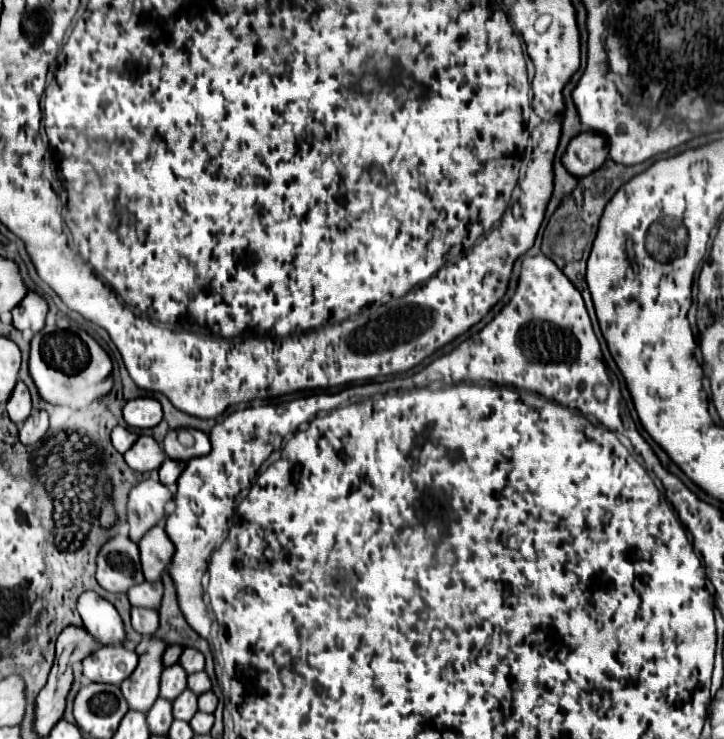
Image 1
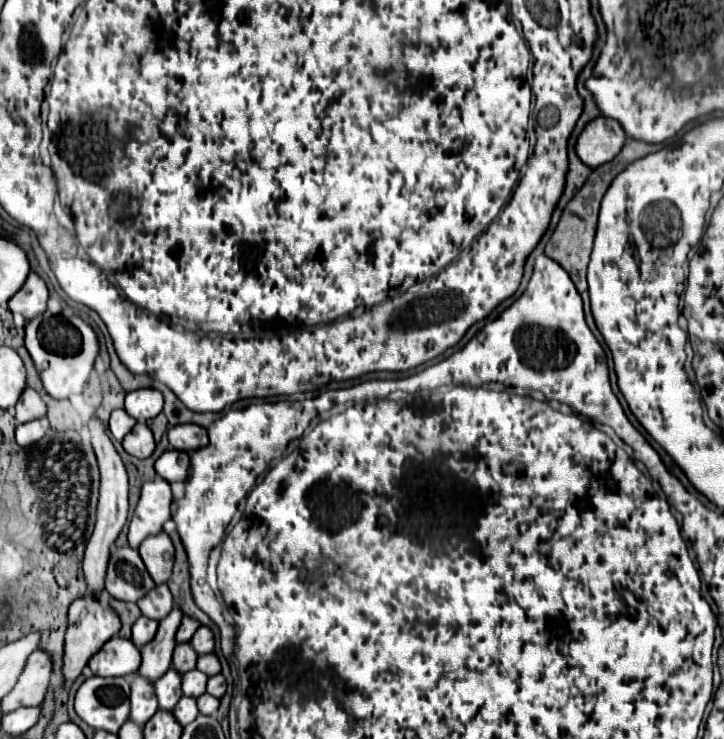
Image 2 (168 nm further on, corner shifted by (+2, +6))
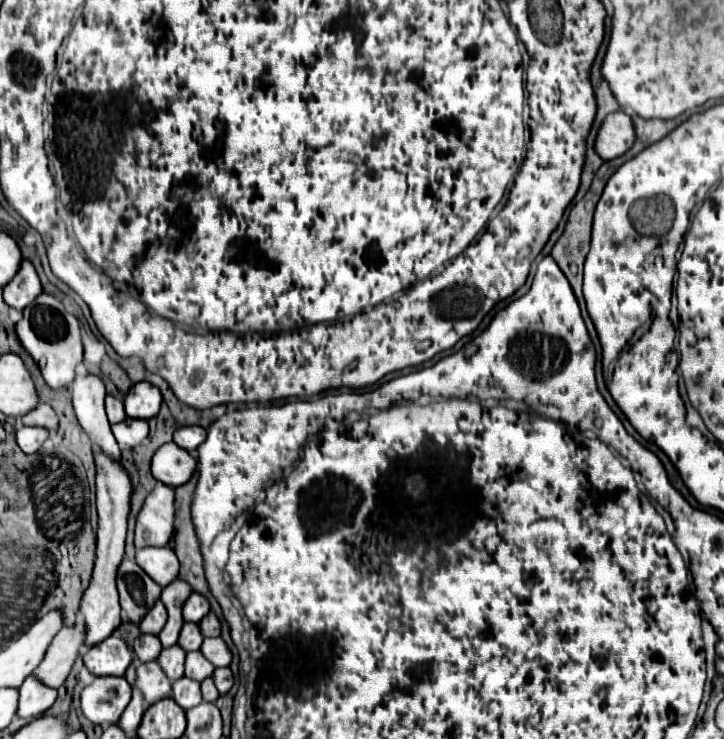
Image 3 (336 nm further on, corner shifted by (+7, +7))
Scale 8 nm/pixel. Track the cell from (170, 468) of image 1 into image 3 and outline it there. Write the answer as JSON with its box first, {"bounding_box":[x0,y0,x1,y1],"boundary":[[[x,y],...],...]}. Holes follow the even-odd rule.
{"bounding_box":[151,442,197,488],"boundary":[[[169,442],[155,452],[151,462],[151,472],[159,482],[177,488],[193,476],[195,466],[197,462],[195,458],[189,456],[187,450],[179,448],[175,442]]]}

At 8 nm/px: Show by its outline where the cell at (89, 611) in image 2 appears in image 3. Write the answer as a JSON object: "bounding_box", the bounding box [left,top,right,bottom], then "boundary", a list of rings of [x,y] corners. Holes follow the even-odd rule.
{"bounding_box":[79,450,131,648],"boundary":[[[95,450],[95,464],[97,464],[97,512],[99,512],[99,532],[97,532],[97,560],[93,568],[93,576],[89,588],[83,592],[79,602],[79,612],[83,614],[85,624],[85,646],[91,648],[105,638],[109,638],[119,626],[119,596],[115,590],[115,574],[117,566],[123,558],[125,534],[127,534],[127,516],[129,516],[129,496],[131,496],[131,482],[129,474],[121,468],[121,464],[111,462],[105,454]]]}

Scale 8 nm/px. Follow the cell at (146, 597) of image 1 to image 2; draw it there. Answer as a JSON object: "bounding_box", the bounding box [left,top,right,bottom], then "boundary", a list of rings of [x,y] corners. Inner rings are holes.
{"bounding_box":[138,585,172,621],"boundary":[[[158,585],[144,599],[140,599],[138,607],[144,617],[162,621],[172,611],[172,593],[166,585]]]}

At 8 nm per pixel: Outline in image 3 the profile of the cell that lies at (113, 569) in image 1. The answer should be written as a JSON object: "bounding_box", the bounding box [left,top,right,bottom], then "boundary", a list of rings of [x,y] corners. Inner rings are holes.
{"bounding_box":[117,558,161,622],"boundary":[[[123,558],[123,562],[119,564],[117,590],[119,590],[119,604],[125,616],[133,622],[139,622],[161,594],[161,586],[155,584],[139,568],[137,562],[131,562],[127,558]]]}

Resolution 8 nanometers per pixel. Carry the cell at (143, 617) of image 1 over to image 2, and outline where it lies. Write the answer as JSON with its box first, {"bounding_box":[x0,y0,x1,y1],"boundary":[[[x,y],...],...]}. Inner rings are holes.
{"bounding_box":[132,617,158,647],"boundary":[[[140,617],[140,619],[134,623],[134,627],[132,627],[132,643],[134,643],[136,647],[144,647],[148,641],[154,639],[156,629],[158,629],[158,621],[150,621],[150,619]]]}

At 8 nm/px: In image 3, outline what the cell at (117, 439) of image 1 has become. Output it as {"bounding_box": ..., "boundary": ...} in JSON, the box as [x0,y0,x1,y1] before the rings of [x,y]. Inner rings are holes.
{"bounding_box":[105,396,127,424],"boundary":[[[107,396],[107,398],[105,398],[105,408],[107,408],[107,416],[109,416],[109,422],[111,422],[111,424],[123,422],[123,420],[127,418],[127,414],[125,414],[125,410],[123,410],[123,400],[121,400],[121,398]]]}

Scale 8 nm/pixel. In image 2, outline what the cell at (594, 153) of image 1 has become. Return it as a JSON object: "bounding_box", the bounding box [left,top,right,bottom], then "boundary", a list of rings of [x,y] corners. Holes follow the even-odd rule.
{"bounding_box":[576,115,626,169],"boundary":[[[600,115],[598,119],[590,121],[578,137],[576,153],[584,163],[588,163],[588,167],[594,169],[612,161],[620,153],[624,141],[626,133],[622,125],[612,117]]]}

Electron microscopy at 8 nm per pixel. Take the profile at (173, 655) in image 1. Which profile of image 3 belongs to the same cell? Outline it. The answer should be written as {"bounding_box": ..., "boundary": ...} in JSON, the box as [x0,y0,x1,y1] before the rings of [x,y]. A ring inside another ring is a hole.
{"bounding_box":[183,594,209,622],"boundary":[[[191,594],[183,606],[183,620],[185,622],[199,622],[209,612],[209,604],[201,594]]]}

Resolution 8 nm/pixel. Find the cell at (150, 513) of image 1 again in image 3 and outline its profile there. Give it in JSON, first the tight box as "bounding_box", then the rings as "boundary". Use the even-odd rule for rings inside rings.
{"bounding_box":[135,482,173,548],"boundary":[[[157,482],[143,502],[135,524],[135,548],[165,546],[173,534],[173,488]]]}

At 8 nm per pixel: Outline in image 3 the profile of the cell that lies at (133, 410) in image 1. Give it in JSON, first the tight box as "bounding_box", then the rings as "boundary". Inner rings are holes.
{"bounding_box":[125,382,161,418],"boundary":[[[137,382],[125,396],[125,412],[129,418],[153,418],[161,408],[161,392],[149,382]]]}

